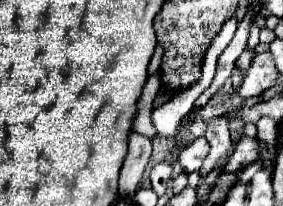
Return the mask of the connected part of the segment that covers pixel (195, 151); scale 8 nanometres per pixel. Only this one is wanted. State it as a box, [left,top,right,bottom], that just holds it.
[178,137,208,173]

